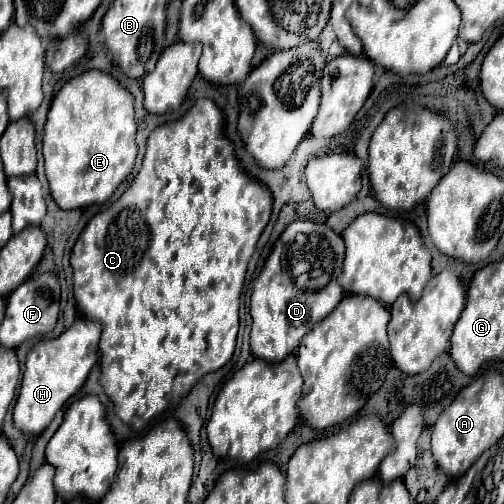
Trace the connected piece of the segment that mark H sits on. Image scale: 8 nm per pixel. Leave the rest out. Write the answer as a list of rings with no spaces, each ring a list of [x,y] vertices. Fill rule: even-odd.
[[[76,319],[58,339],[42,341],[32,347],[26,359],[26,371],[20,385],[20,395],[14,405],[14,427],[22,433],[38,437],[54,419],[58,409],[84,385],[88,373],[98,363],[98,341],[102,325],[90,319]]]

